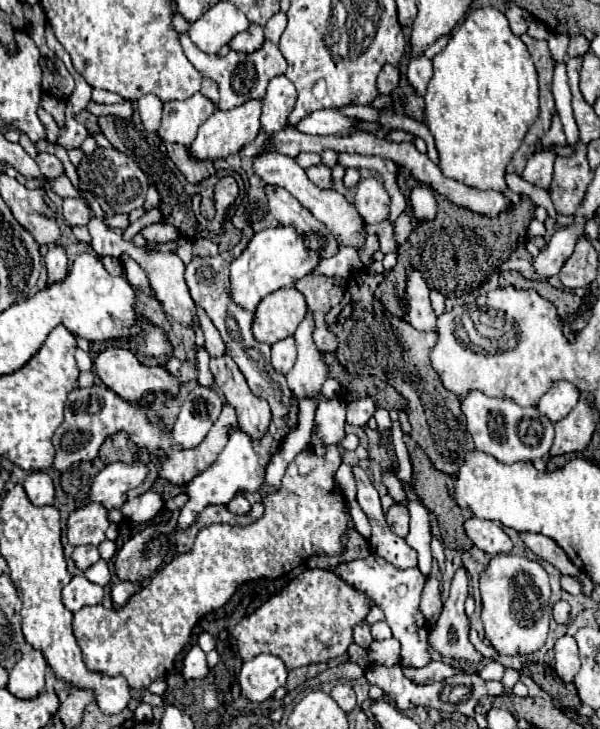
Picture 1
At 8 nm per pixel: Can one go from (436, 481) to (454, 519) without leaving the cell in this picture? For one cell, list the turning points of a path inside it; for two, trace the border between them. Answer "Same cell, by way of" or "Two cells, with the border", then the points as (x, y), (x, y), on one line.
Same cell, by way of (446, 503)

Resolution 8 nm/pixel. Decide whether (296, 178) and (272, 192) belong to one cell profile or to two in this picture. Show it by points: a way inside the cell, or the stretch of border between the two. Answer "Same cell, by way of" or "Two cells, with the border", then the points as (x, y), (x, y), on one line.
Two cells, with the border (266, 184), (279, 185), (286, 189), (286, 191), (289, 191), (318, 221), (326, 225), (332, 232), (332, 235), (339, 241), (339, 246)

